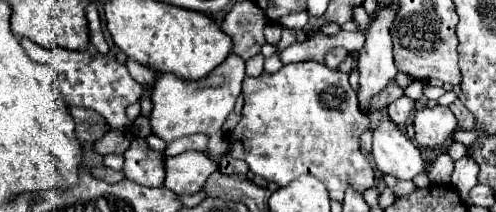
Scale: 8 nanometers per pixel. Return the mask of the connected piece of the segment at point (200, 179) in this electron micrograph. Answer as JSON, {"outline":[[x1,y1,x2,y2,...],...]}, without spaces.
{"outline":[[186,151,176,157,166,157,164,185,178,195,194,195,202,189,206,179,218,171,218,163,206,153]]}

